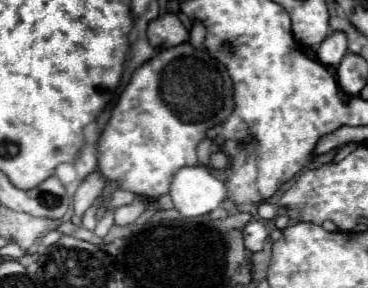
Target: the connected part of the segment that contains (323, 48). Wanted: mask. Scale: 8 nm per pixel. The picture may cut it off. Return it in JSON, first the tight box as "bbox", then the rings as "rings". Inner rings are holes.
{"bbox":[318,32,348,66],"rings":[[[334,32],[318,46],[318,60],[326,66],[338,66],[342,56],[348,52],[348,40],[344,32]]]}

